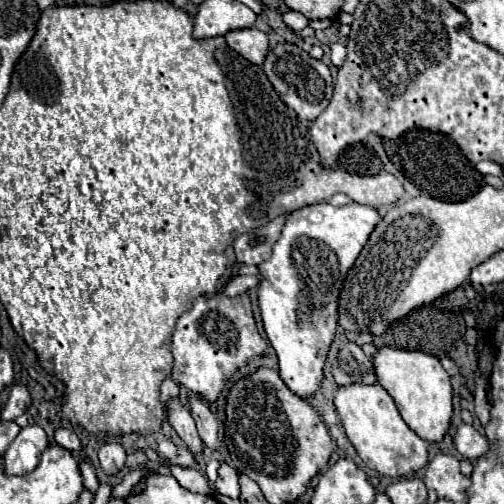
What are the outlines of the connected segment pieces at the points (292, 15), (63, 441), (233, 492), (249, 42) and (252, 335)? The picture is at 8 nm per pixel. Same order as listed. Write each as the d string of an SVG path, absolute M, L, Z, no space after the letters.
M297 11L285 12L282 16L282 20L285 21L293 31L299 31L299 29L303 29L305 25L309 25L309 19L307 19L305 15L297 13Z
M65 427L57 429L55 431L55 441L57 441L57 445L65 447L67 451L81 451L81 441L73 433L73 429L65 429Z
M221 463L219 477L215 481L215 487L217 487L217 491L221 495L227 495L231 499L239 499L239 495L241 495L241 491L239 491L239 475L227 463Z
M255 27L229 31L225 35L225 41L233 51L237 51L247 61L251 61L255 65L263 65L263 59L269 49L269 39L263 31L259 31Z
M223 293L197 297L193 307L185 311L173 329L173 371L171 377L177 385L207 399L213 413L217 413L215 401L225 383L249 361L263 357L267 343L257 331L249 293L227 297Z

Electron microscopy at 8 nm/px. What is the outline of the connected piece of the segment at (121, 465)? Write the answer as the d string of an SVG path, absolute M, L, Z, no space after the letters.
M103 443L99 447L99 465L101 469L113 477L125 469L125 451L119 443Z

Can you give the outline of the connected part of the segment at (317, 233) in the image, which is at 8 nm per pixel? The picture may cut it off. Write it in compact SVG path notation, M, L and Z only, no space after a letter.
M327 201L307 205L299 211L293 211L287 217L287 223L281 231L279 241L273 247L271 257L259 265L259 271L261 271L259 309L263 317L263 327L279 357L281 379L301 399L311 399L315 391L321 387L323 365L325 365L325 359L327 359L327 353L329 353L329 347L331 347L331 341L337 329L335 311L337 311L339 287L343 285L347 271L351 269L353 261L357 259L359 251L367 243L379 219L381 217L375 207L361 205L355 201L343 207L333 207Z

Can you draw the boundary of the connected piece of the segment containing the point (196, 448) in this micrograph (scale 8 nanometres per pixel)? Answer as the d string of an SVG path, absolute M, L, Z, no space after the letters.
M171 399L169 401L169 415L167 421L171 423L171 427L177 431L177 435L183 439L183 443L189 447L189 451L193 455L203 451L203 441L195 429L195 421L191 417L191 413L179 403L179 399Z

